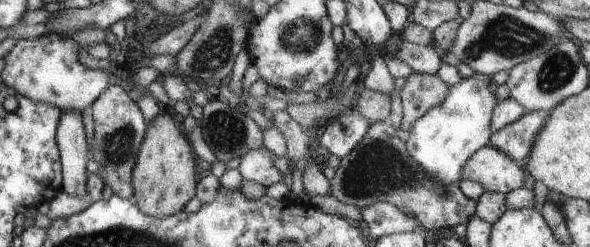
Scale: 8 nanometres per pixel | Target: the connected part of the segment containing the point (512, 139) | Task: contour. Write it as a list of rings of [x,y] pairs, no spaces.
[[[550,111],[528,112],[516,122],[496,130],[490,136],[489,145],[506,154],[510,160],[527,159],[536,136],[550,120]]]

